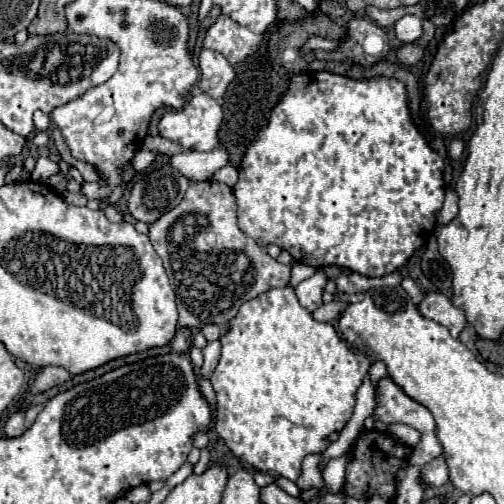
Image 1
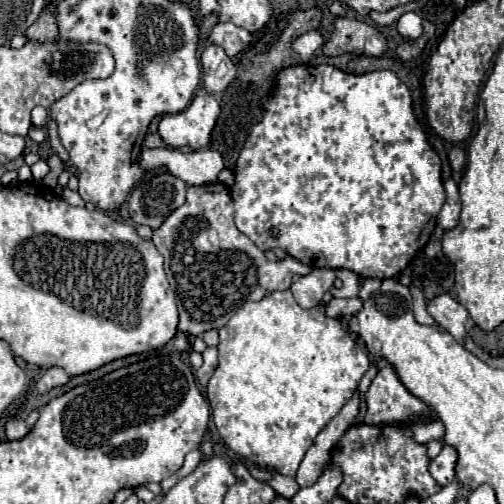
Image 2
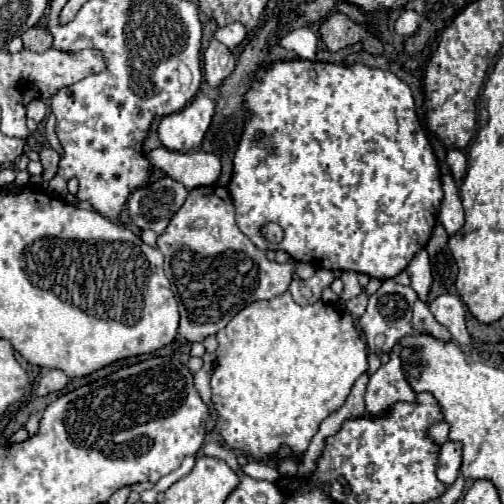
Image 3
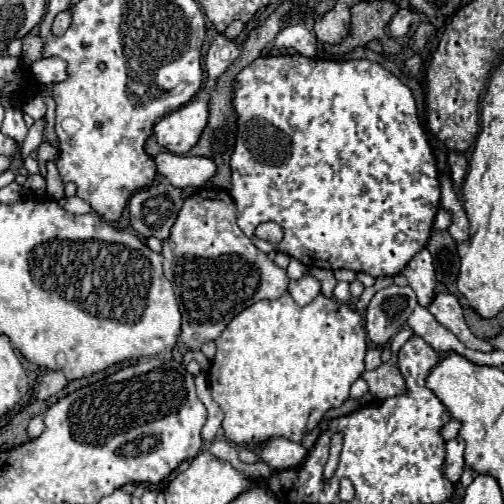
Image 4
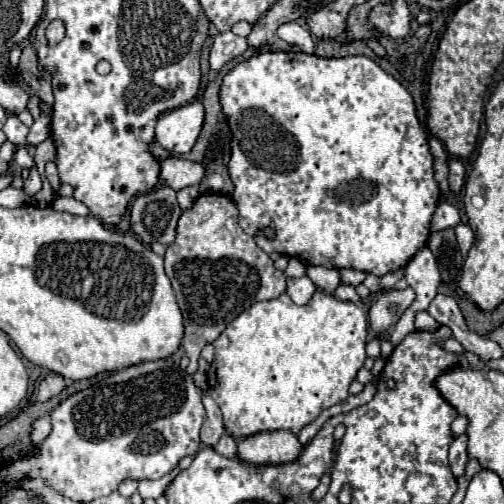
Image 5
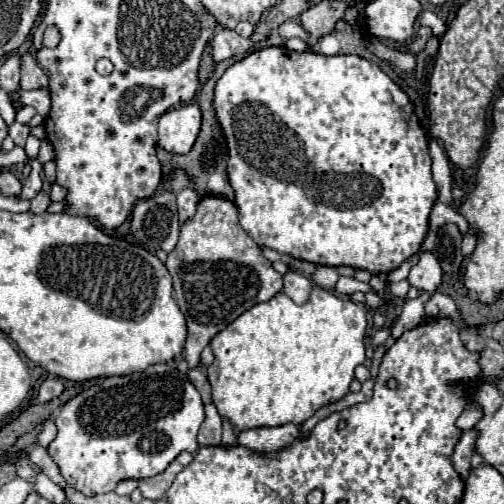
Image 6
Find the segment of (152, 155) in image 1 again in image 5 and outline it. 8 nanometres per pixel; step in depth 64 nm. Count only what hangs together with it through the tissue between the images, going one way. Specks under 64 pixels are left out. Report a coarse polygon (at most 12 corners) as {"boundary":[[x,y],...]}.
{"boundary":[[182,158],[160,162],[160,178],[178,192],[198,184],[204,168]]}

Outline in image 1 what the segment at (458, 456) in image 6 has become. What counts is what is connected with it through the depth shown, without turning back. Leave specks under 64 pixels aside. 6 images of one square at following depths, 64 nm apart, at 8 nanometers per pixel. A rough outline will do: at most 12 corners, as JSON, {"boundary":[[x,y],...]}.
{"boundary":[[438,456],[422,468],[432,488],[450,482],[446,458]]}

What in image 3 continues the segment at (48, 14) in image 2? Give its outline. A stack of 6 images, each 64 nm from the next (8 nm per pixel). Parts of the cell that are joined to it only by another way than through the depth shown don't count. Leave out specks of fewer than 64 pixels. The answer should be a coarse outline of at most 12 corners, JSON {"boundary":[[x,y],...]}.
{"boundary":[[44,26],[22,34],[24,48],[46,52],[52,46]]}

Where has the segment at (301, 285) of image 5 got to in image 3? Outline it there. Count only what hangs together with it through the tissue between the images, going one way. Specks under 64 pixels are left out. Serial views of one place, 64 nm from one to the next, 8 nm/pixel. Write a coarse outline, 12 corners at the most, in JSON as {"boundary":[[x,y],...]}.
{"boundary":[[330,270],[292,280],[288,292],[300,304],[314,304],[334,280]]}

